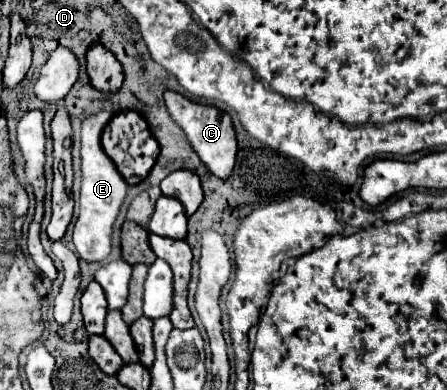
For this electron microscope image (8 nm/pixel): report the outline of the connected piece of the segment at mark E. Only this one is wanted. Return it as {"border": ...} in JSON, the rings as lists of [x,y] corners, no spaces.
{"border":[[[100,110],[96,114],[90,114],[82,120],[82,190],[80,190],[80,214],[74,224],[74,246],[82,260],[88,262],[100,262],[110,254],[110,236],[112,236],[112,224],[118,216],[118,210],[122,206],[122,200],[126,196],[128,184],[116,170],[116,166],[110,162],[110,158],[104,154],[104,148],[100,144],[100,134],[108,120],[112,118],[112,110]]]}

